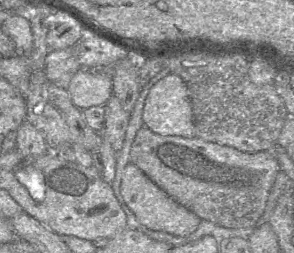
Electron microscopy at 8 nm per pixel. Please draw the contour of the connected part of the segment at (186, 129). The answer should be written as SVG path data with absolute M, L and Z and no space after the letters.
M170 73L154 84L143 108L144 125L159 135L195 138L192 104L186 82Z

